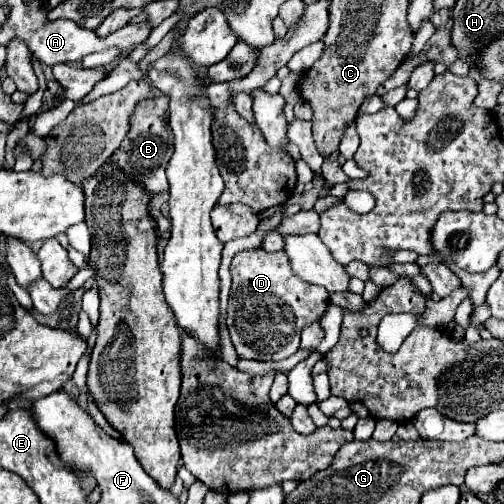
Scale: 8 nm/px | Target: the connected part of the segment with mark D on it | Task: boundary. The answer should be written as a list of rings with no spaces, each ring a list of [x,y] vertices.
[[[250,249],[238,253],[230,263],[232,293],[228,303],[228,331],[242,359],[282,361],[298,351],[304,325],[318,321],[328,307],[328,291],[298,279],[282,251],[268,253]]]

